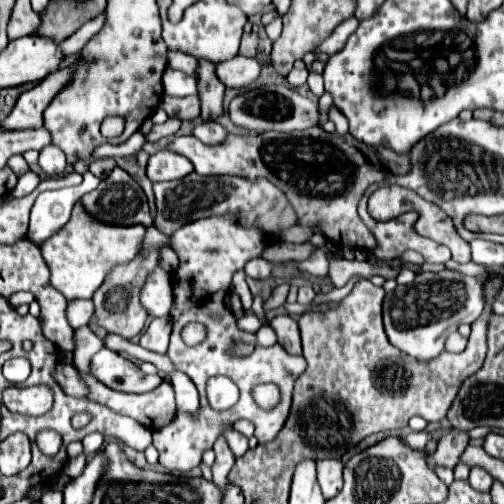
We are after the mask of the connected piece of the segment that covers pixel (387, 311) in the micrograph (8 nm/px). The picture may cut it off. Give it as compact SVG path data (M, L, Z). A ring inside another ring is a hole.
M443 270L439 274L421 272L413 284L397 286L383 298L383 324L389 342L417 360L431 360L445 350L445 338L459 324L471 324L483 308L483 284L473 276Z

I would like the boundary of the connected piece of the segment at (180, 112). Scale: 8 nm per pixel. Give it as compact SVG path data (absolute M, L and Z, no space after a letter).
M163 96L161 104L159 104L169 116L177 116L181 120L195 120L199 116L199 96L185 96L185 98L171 98L171 96Z

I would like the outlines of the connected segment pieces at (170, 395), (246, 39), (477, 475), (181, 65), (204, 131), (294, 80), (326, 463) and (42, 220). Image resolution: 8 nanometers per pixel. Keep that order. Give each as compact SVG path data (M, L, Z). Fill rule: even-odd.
M79 372L79 376L89 388L89 394L85 396L87 400L105 404L107 408L123 416L131 416L133 420L141 422L151 430L157 430L169 424L169 420L173 420L177 412L173 386L167 382L161 382L159 388L145 394L125 394L125 392L113 392L111 388L105 388L105 384L101 384L91 374Z
M251 32L251 34L243 34L241 38L241 48L239 48L239 54L241 56L249 56L249 58L255 58L257 54L257 36Z
M473 468L469 474L469 484L477 490L477 492L489 492L493 480L489 480L489 476L485 476L485 472L481 472L481 468Z
M169 52L167 56L169 60L169 66L175 68L175 70L181 70L189 76L195 76L195 70L197 70L197 60L193 60L193 56L185 54L185 52Z
M201 122L193 130L193 136L205 144L221 144L227 138L227 134L229 132L219 122L207 122L207 124Z
M293 68L291 74L287 76L287 80L289 80L289 84L291 84L292 87L297 88L306 84L308 76L309 72L307 69Z
M325 458L317 462L317 478L323 490L323 496L329 500L343 488L343 462L341 458Z
M85 172L83 184L79 184L75 188L41 192L31 208L27 240L41 246L45 240L55 236L55 232L59 232L69 222L69 216L71 216L75 202L83 194L95 190L99 186L99 182L101 180L97 176L93 176L91 172Z

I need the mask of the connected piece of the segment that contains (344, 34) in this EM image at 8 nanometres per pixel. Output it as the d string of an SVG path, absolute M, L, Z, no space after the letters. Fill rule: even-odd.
M355 16L349 18L349 20L345 20L345 22L341 22L341 24L333 30L333 34L331 34L317 50L325 50L327 54L339 52L339 50L345 46L347 38L357 30L357 26L359 26L359 20L357 20Z

